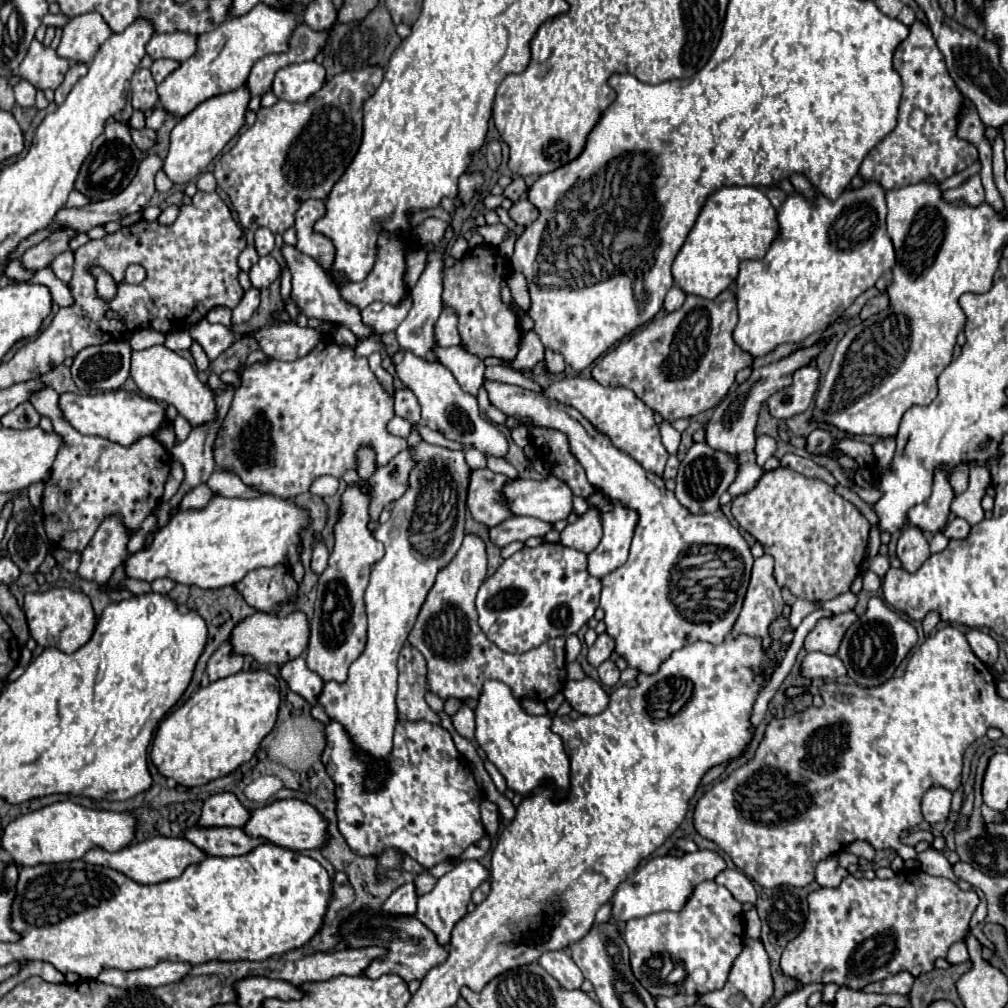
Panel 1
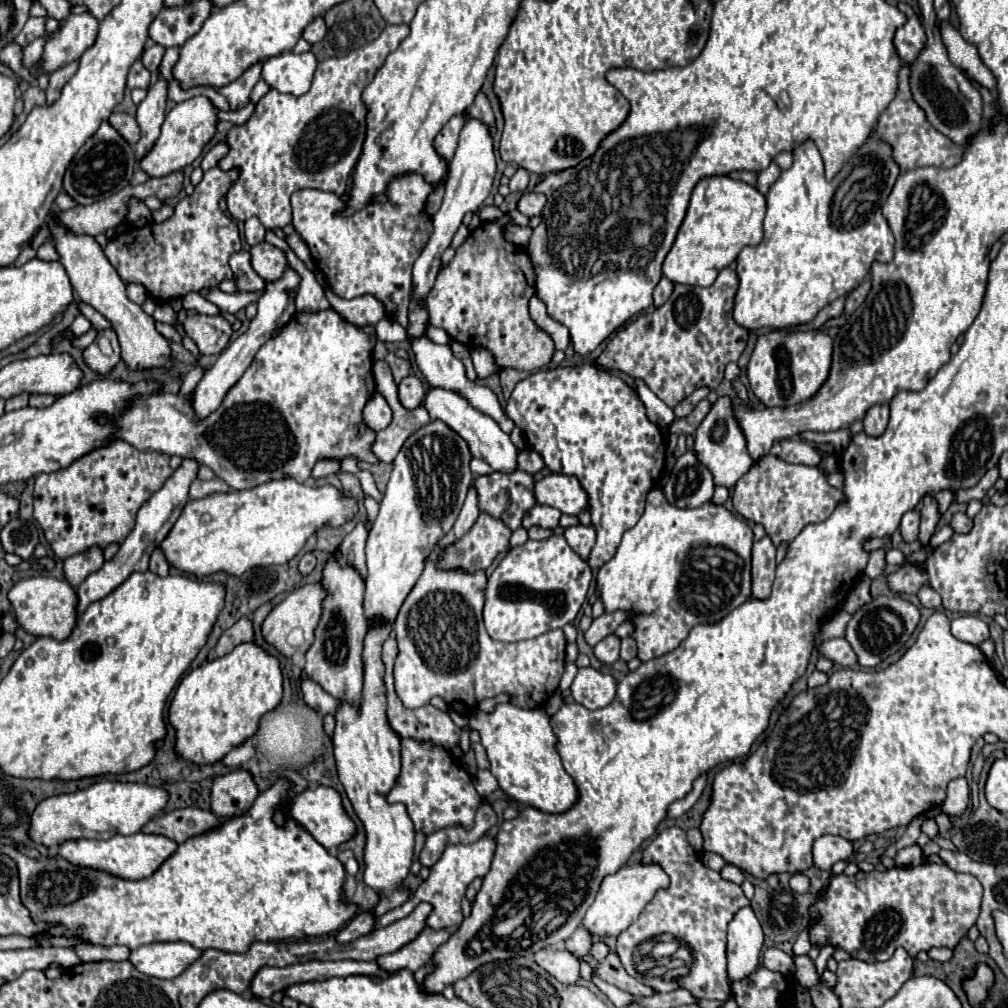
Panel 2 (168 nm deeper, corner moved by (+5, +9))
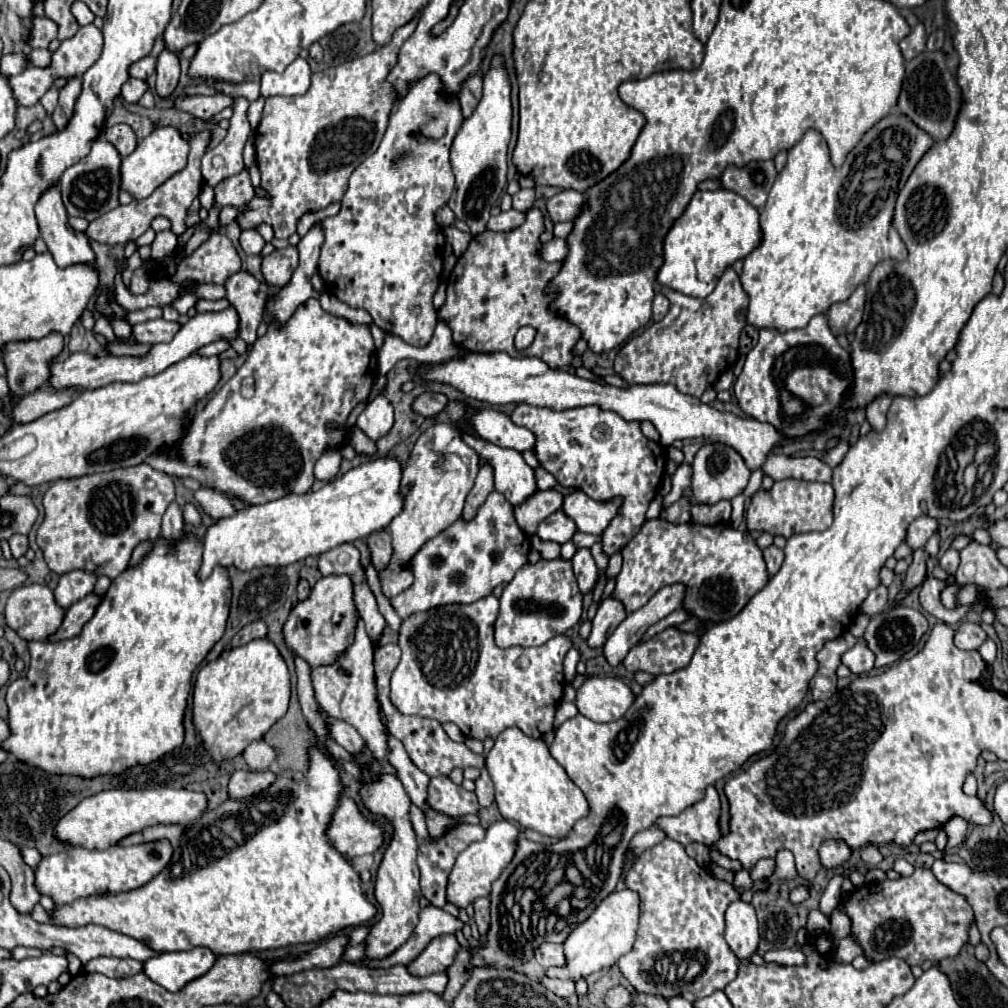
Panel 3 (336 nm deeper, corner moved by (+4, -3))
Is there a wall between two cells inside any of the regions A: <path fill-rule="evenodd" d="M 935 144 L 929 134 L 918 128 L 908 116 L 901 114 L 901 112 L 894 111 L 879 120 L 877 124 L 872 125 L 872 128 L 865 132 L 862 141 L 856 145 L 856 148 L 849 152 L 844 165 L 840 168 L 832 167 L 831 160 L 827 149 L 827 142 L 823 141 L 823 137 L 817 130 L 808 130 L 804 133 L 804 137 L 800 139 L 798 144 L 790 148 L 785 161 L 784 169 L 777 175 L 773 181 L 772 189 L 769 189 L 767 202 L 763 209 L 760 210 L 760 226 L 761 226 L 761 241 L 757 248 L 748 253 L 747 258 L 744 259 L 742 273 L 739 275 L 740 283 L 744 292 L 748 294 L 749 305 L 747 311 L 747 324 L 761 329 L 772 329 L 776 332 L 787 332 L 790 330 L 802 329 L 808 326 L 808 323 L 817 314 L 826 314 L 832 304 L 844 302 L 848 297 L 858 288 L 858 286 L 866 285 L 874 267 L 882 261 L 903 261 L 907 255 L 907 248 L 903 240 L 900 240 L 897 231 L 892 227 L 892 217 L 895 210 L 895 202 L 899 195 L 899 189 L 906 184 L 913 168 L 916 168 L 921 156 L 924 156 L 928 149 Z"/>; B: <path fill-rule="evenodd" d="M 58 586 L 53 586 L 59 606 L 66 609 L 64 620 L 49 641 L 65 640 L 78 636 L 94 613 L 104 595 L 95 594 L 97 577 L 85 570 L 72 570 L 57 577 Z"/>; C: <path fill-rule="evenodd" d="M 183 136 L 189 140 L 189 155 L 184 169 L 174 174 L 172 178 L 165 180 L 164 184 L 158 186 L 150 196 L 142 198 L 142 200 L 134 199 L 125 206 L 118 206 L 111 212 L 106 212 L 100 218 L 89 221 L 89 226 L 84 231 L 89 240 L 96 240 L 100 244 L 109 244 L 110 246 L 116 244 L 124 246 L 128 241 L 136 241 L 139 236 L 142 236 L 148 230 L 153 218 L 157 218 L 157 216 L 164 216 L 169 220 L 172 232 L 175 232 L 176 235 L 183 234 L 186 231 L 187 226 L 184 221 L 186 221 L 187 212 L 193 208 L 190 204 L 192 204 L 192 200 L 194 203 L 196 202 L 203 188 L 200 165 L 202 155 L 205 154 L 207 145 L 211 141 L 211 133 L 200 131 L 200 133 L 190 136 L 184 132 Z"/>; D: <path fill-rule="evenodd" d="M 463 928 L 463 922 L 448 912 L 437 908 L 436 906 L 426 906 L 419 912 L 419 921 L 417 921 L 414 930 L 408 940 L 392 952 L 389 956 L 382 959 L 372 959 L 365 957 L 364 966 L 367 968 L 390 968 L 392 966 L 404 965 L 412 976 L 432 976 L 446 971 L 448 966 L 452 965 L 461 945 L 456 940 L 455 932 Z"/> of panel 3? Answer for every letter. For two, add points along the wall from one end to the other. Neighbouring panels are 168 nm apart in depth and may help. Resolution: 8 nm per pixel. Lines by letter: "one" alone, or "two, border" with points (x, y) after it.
A: one
B: two, border (93, 591), (78, 599), (66, 609)
C: one
D: two, border (453, 933), (443, 933), (436, 936), (414, 959), (405, 965)

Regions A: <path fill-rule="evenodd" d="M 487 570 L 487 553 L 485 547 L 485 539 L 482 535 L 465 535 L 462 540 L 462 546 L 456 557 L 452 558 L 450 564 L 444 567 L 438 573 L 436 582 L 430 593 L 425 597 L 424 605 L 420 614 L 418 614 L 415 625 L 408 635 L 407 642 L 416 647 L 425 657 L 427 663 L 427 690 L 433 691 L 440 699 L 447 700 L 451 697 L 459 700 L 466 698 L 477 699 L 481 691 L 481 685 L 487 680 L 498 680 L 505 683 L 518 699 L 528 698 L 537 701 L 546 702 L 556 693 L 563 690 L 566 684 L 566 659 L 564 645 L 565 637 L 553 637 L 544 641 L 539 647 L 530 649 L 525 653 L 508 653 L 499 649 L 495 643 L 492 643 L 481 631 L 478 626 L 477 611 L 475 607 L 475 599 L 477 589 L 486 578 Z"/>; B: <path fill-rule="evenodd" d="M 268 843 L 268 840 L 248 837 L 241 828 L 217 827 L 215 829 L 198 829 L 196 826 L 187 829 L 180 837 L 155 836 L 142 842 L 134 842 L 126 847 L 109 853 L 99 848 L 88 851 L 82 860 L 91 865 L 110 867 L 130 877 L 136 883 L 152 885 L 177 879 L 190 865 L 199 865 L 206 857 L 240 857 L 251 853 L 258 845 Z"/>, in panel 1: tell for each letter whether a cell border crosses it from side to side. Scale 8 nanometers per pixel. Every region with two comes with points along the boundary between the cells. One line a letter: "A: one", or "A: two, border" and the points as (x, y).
A: one
B: two, border (183, 836), (196, 845), (209, 855)

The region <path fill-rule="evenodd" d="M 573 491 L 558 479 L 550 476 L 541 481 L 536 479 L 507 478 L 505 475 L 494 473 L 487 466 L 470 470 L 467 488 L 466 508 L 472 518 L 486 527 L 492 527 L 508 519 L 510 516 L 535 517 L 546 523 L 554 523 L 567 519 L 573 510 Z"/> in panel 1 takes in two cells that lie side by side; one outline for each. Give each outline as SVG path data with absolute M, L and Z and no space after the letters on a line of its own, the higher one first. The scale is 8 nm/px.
M487 466L470 470L466 508L475 521L492 527L513 516L499 495L501 486L509 480L505 475L494 473Z
M520 476L511 478L509 482L505 482L505 485L501 486L499 495L513 516L535 517L535 519L540 519L546 523L552 524L561 519L565 520L573 510L573 491L570 490L565 481L556 476L550 476L541 481L523 479Z

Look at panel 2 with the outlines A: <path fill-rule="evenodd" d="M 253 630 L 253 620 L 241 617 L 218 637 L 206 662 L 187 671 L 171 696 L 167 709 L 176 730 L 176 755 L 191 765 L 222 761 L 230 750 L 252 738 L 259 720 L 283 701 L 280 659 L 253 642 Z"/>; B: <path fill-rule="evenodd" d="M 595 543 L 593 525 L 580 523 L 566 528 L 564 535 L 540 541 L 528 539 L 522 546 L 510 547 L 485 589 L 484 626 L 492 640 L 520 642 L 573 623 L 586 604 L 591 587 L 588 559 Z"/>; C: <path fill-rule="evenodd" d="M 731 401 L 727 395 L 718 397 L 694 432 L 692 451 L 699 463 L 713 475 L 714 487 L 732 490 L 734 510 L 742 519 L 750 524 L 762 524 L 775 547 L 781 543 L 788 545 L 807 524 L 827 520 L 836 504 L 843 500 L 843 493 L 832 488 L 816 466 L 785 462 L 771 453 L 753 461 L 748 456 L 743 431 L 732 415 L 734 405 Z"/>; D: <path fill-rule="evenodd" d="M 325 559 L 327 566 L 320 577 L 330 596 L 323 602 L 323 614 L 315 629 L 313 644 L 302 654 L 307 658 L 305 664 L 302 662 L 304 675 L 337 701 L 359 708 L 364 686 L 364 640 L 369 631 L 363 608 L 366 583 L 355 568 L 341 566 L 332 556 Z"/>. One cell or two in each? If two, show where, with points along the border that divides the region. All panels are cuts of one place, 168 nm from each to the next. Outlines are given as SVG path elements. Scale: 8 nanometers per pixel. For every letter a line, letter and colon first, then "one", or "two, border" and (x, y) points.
A: two, border (252, 641), (247, 640), (237, 643), (223, 655), (208, 659)
B: two, border (564, 535), (566, 543), (587, 561)
C: two, border (754, 461), (736, 482), (732, 490)
D: one

